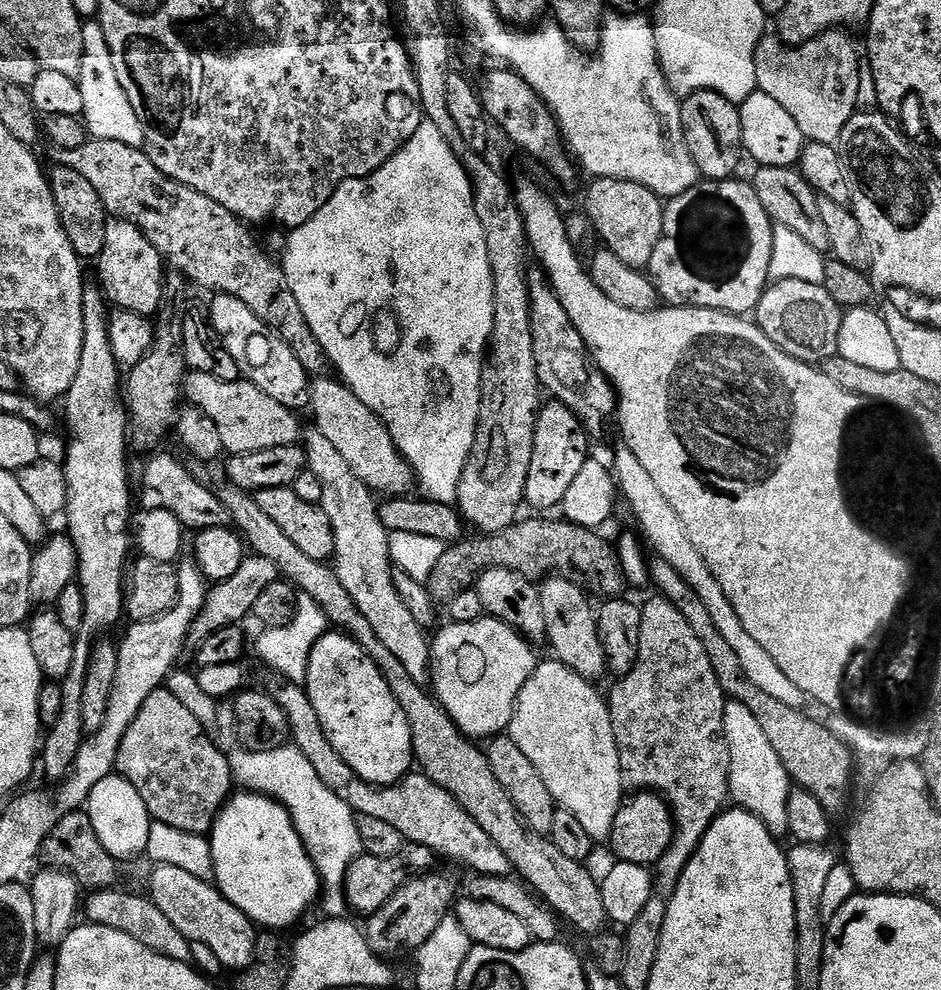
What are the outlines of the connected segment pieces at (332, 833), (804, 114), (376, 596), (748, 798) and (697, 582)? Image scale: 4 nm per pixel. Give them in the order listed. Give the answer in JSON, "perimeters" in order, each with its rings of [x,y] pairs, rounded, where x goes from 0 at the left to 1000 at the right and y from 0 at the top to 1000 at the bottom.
{"perimeters":[[[[313,753],[254,759],[244,760],[242,764],[248,789],[256,797],[286,804],[305,817],[318,845],[321,846],[323,858],[340,885],[343,899],[340,916],[342,915],[351,927],[361,927],[367,922],[370,923],[372,918],[366,899],[368,879],[387,861],[378,830],[379,824],[375,817],[346,795],[335,781],[334,774],[329,773],[325,764],[317,759]]],[[[885,30],[849,46],[835,46],[828,35],[814,34],[803,47],[803,88],[825,100],[848,123],[855,142],[887,146],[914,101],[914,62],[900,31]]],[[[335,434],[324,435],[321,452],[327,463],[326,476],[332,477],[342,487],[342,503],[339,512],[349,525],[353,537],[353,549],[357,553],[355,575],[363,592],[379,610],[380,616],[389,622],[397,639],[427,669],[436,685],[446,692],[457,687],[459,657],[452,635],[440,626],[431,611],[424,603],[417,587],[418,569],[412,559],[412,539],[408,533],[406,518],[400,514],[397,498],[385,488],[368,471],[368,463],[359,459],[358,453],[346,443],[346,438]]],[[[775,706],[769,713],[769,744],[776,762],[774,798],[777,807],[793,820],[799,820],[817,836],[821,844],[829,846],[837,840],[837,780],[831,774],[818,745],[810,741],[806,725],[789,713],[789,709]]],[[[661,448],[658,452],[652,461],[655,483],[659,487],[659,493],[679,529],[693,547],[697,556],[696,561],[700,565],[711,568],[712,572],[716,573],[716,576],[719,576],[721,580],[729,585],[730,590],[739,596],[740,603],[755,618],[756,627],[759,628],[758,635],[763,636],[763,640],[767,640],[767,644],[772,644],[772,649],[779,655],[780,661],[784,661],[784,669],[789,669],[792,685],[801,689],[801,693],[806,693],[806,697],[818,701],[818,705],[827,705],[827,709],[833,710],[834,713],[853,716],[854,710],[857,710],[854,699],[848,697],[848,693],[844,693],[844,689],[840,689],[837,682],[827,674],[827,669],[823,669],[823,665],[818,665],[818,661],[814,661],[812,654],[794,638],[793,632],[789,632],[789,624],[784,624],[784,620],[780,620],[780,612],[776,611],[776,606],[772,604],[770,597],[767,596],[763,586],[759,584],[759,580],[751,572],[750,566],[746,564],[746,560],[742,559],[738,549],[733,547],[724,530],[724,524],[705,502],[704,495],[700,495],[696,490],[695,483],[688,478],[685,471],[666,449]]]]}

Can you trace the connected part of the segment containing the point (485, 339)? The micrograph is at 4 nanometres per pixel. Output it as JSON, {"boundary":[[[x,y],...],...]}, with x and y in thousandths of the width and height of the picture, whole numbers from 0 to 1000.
{"boundary":[[[454,119],[447,122],[442,125],[442,134],[401,174],[394,174],[383,182],[369,182],[360,186],[357,195],[349,201],[346,208],[342,208],[342,212],[338,212],[338,216],[334,216],[334,220],[329,220],[329,224],[305,235],[306,247],[302,251],[300,270],[315,302],[313,310],[319,311],[333,341],[357,371],[356,379],[408,427],[419,451],[438,474],[444,493],[446,489],[451,496],[447,498],[456,505],[484,510],[487,487],[491,483],[491,475],[495,475],[508,430],[510,387],[525,329],[525,285],[512,224],[508,224],[504,208],[497,171],[493,169],[490,159],[482,156],[474,139],[470,139],[465,127]]]}

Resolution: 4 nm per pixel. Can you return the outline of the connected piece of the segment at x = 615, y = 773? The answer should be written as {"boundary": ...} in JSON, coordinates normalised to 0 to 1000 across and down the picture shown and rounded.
{"boundary":[[[583,665],[579,671],[578,668],[571,670],[559,693],[555,693],[550,701],[539,742],[543,743],[546,749],[550,749],[550,758],[555,758],[559,766],[563,766],[563,774],[572,778],[576,790],[580,790],[580,798],[584,798],[587,807],[616,831],[616,839],[622,845],[626,849],[645,849],[650,842],[652,826],[664,807],[665,797],[661,790],[659,767],[646,713],[643,704],[633,700],[633,694],[630,688],[616,684],[590,665]]]}

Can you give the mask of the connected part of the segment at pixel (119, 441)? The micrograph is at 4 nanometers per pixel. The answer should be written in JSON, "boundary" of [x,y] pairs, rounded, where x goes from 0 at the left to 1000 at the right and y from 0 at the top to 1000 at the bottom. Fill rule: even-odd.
{"boundary":[[[91,291],[88,295],[88,323],[89,341],[87,365],[84,367],[83,378],[75,388],[75,394],[70,401],[70,424],[72,434],[79,444],[70,455],[68,466],[68,482],[71,487],[72,540],[80,549],[84,562],[84,576],[82,578],[83,594],[87,598],[85,608],[87,621],[85,638],[80,639],[81,656],[79,657],[79,670],[74,673],[74,681],[66,684],[64,696],[66,697],[66,713],[62,725],[50,736],[51,744],[45,747],[45,764],[47,760],[47,780],[56,790],[68,787],[77,778],[83,766],[83,758],[88,754],[91,742],[87,729],[87,701],[94,670],[97,667],[98,654],[119,633],[126,628],[128,622],[134,618],[134,575],[136,572],[136,556],[140,554],[140,530],[138,531],[138,489],[136,487],[136,469],[134,455],[138,453],[138,422],[135,413],[128,403],[128,389],[130,380],[126,380],[128,371],[120,360],[120,352],[116,345],[115,320],[117,318],[117,305],[115,295],[109,291]]]}

